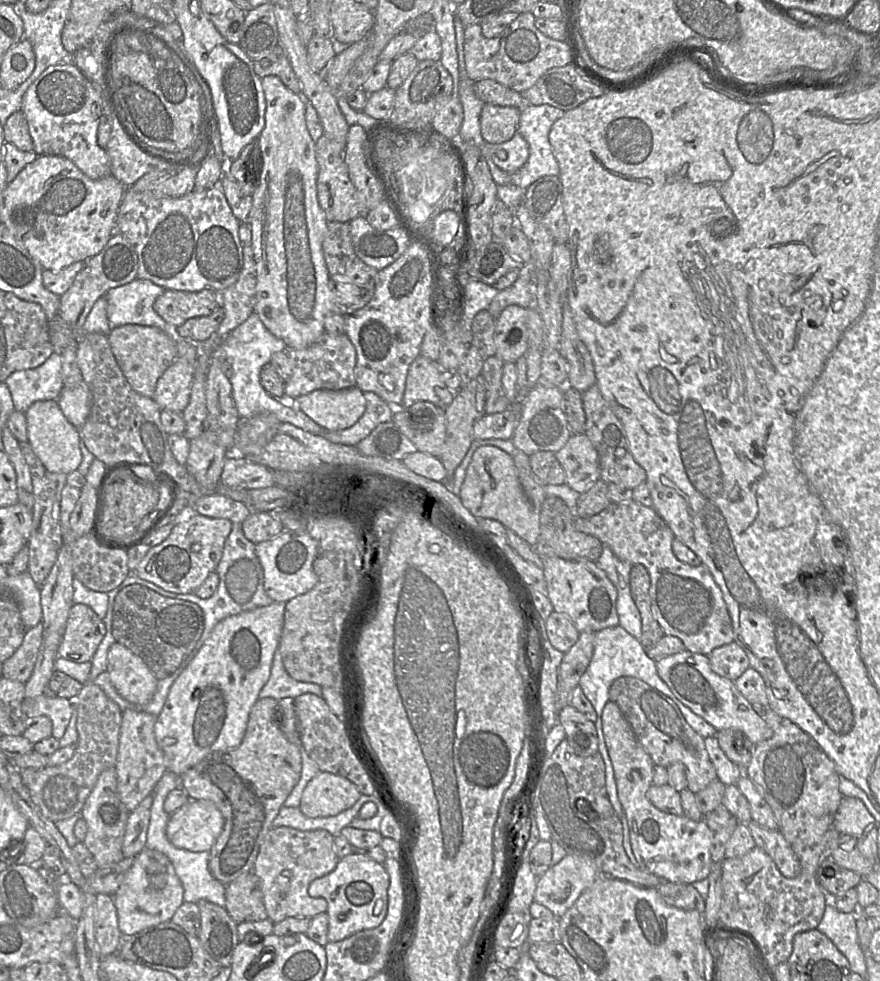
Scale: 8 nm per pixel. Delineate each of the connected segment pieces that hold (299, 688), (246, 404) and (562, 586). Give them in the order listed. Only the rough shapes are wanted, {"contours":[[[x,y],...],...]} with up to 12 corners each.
{"contours":[[[277,648],[258,699],[281,700],[322,687],[291,678]],[[256,313],[201,353],[232,367],[241,418],[273,414],[315,435],[324,429],[262,386],[260,372],[286,351]],[[542,558],[547,597],[578,632],[619,625],[617,590],[590,560]]]}

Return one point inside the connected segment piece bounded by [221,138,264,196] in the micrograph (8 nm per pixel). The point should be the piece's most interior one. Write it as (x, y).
(246, 170)

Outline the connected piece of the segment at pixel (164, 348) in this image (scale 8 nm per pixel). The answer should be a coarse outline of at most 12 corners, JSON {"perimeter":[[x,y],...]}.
{"perimeter":[[138,324],[108,341],[134,391],[153,398],[176,359],[172,331]]}

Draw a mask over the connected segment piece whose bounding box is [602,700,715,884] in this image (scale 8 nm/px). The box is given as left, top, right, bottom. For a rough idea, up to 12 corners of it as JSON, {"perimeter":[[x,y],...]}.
{"perimeter":[[618,705],[602,727],[637,865],[706,879],[715,832],[647,799],[655,764]]}

